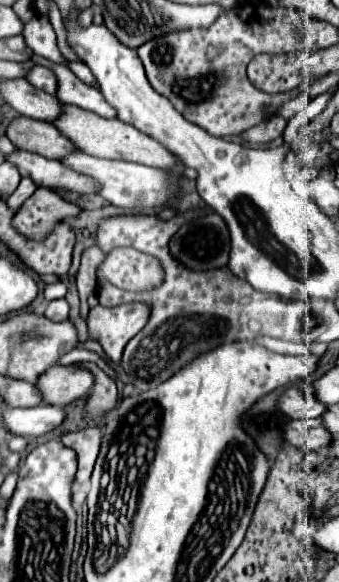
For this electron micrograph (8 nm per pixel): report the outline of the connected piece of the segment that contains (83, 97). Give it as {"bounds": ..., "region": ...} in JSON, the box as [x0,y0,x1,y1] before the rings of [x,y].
{"bounds":[33,55,117,117],"region":[[[33,55],[33,59],[39,59],[39,65],[51,67],[55,71],[55,75],[59,75],[59,95],[57,97],[63,99],[63,103],[93,111],[101,117],[115,117],[117,115],[115,107],[111,107],[107,103],[107,99],[103,97],[103,93],[99,89],[89,87],[83,81],[79,81],[67,67],[55,65],[55,63],[39,57],[39,55]]]}

